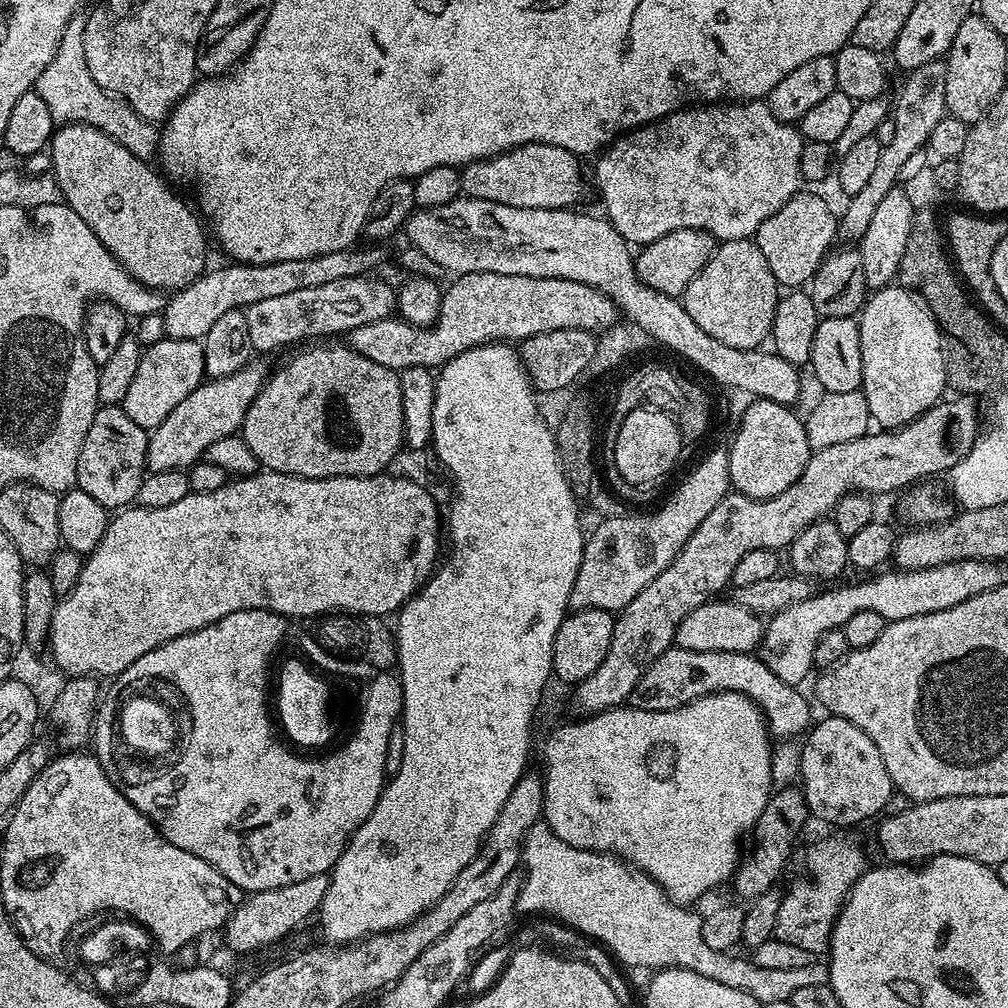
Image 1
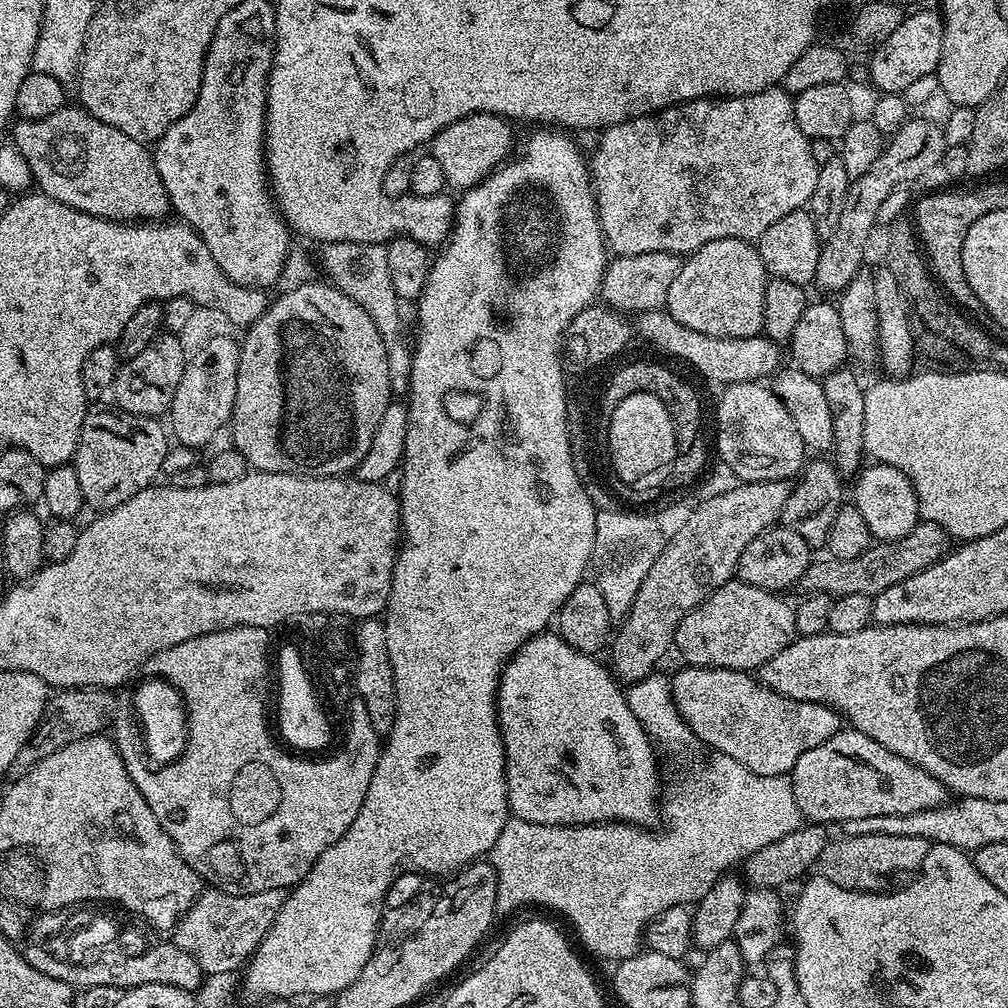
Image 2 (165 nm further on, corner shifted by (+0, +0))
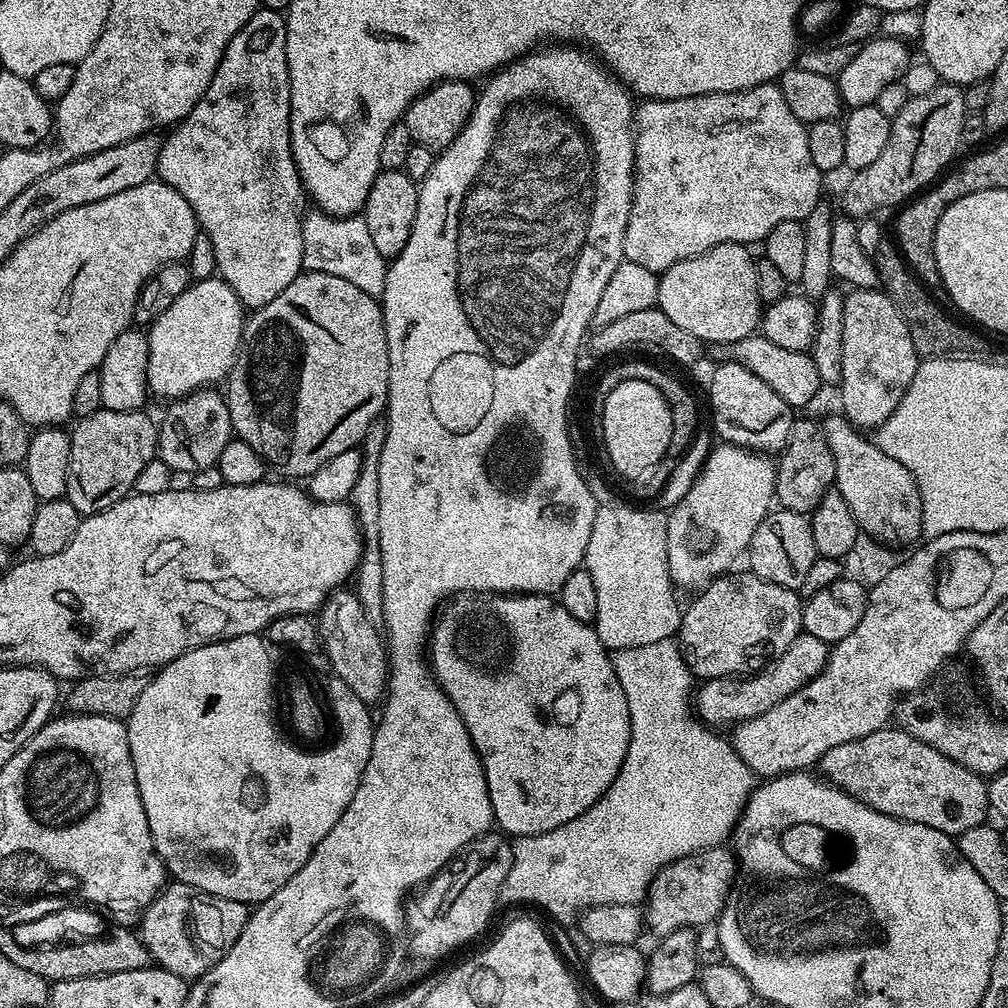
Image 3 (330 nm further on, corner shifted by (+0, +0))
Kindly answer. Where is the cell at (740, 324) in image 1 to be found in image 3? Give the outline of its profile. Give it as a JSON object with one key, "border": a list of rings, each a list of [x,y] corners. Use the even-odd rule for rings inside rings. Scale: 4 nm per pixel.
{"border":[[[719,244],[694,258],[686,258],[666,271],[659,273],[658,307],[670,322],[682,326],[689,334],[694,334],[705,345],[721,344],[727,346],[742,338],[753,335],[759,329],[762,315],[762,301],[758,294],[758,274],[756,260],[743,244]]]}

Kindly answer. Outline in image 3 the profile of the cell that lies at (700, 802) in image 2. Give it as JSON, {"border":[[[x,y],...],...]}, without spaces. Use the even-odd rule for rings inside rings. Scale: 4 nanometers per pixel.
{"border":[[[675,639],[663,640],[662,642],[649,642],[647,646],[630,646],[629,648],[618,648],[611,653],[612,665],[614,666],[614,674],[618,674],[618,682],[622,686],[622,690],[626,694],[626,706],[630,706],[630,746],[626,750],[626,758],[622,762],[622,766],[618,770],[618,778],[614,778],[614,782],[610,782],[610,786],[606,790],[606,794],[602,794],[602,798],[598,798],[598,802],[594,802],[594,806],[590,806],[590,810],[586,810],[582,814],[578,814],[578,818],[570,818],[570,822],[566,822],[562,826],[558,826],[554,830],[550,830],[546,834],[534,834],[533,836],[528,836],[528,844],[515,844],[512,846],[512,865],[510,866],[510,874],[506,874],[506,879],[508,880],[536,880],[536,901],[540,900],[539,904],[535,906],[537,909],[542,910],[544,905],[548,904],[548,907],[545,908],[544,912],[547,913],[549,917],[568,920],[575,917],[577,914],[584,911],[586,908],[593,908],[599,904],[635,904],[639,905],[641,901],[647,897],[648,888],[652,884],[652,879],[660,873],[667,864],[674,862],[678,858],[683,856],[689,856],[695,852],[705,852],[707,848],[719,848],[731,837],[732,830],[735,828],[737,822],[740,820],[740,815],[744,813],[744,807],[746,802],[752,797],[753,788],[757,787],[758,777],[755,772],[750,770],[750,766],[746,766],[746,762],[742,762],[742,758],[738,758],[738,754],[732,748],[731,739],[725,738],[724,740],[719,731],[711,730],[706,727],[698,719],[694,708],[694,677],[691,670],[688,669],[688,663],[684,661],[683,654],[680,653],[679,643]],[[552,892],[556,892],[556,908],[552,908]]]}

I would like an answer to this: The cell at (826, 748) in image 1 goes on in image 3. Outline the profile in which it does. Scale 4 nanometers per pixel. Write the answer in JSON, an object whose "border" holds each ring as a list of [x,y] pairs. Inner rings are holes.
{"border":[[[885,726],[874,734],[866,734],[866,738],[858,738],[854,742],[842,742],[842,746],[834,746],[834,750],[826,750],[824,757],[818,762],[818,768],[821,768],[819,771],[823,779],[829,784],[835,784],[858,802],[887,816],[906,822],[918,822],[934,830],[942,830],[953,838],[958,838],[966,830],[989,819],[990,805],[985,777],[946,758],[938,750],[934,750],[934,746],[926,746],[926,742],[914,738],[899,726]]]}

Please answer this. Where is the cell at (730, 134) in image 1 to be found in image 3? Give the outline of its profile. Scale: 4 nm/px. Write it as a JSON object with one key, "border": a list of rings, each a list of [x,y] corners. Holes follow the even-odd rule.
{"border":[[[775,83],[759,84],[746,90],[737,92],[715,92],[705,96],[691,96],[690,98],[674,98],[673,100],[641,99],[634,108],[634,135],[636,137],[636,170],[632,174],[632,205],[630,218],[626,222],[624,231],[624,259],[638,262],[638,266],[646,266],[646,270],[654,273],[666,271],[670,266],[682,262],[686,258],[694,258],[706,250],[719,244],[743,244],[763,242],[778,226],[778,222],[798,220],[803,222],[814,210],[816,204],[821,203],[820,180],[822,173],[810,158],[810,142],[808,129],[790,110],[786,98],[782,98],[782,90]]]}

